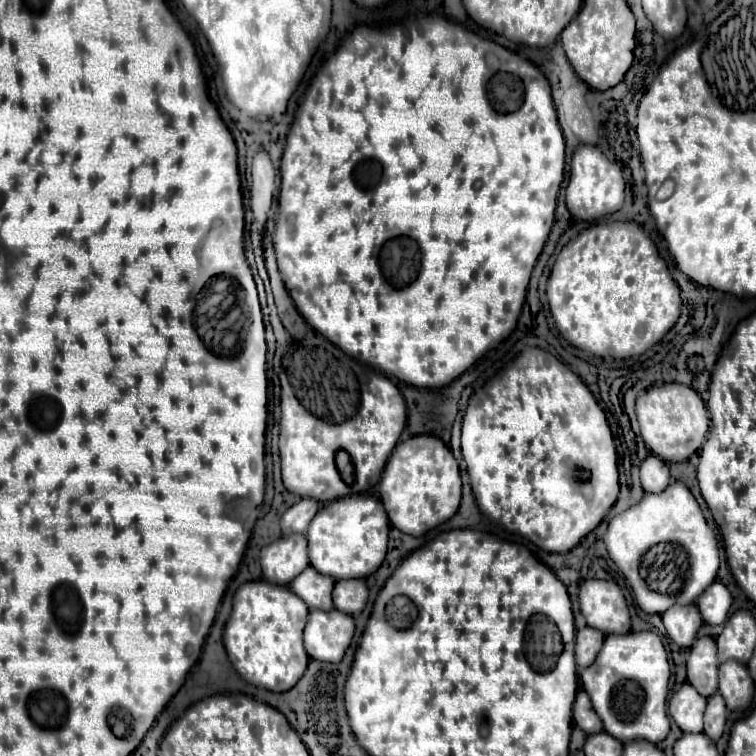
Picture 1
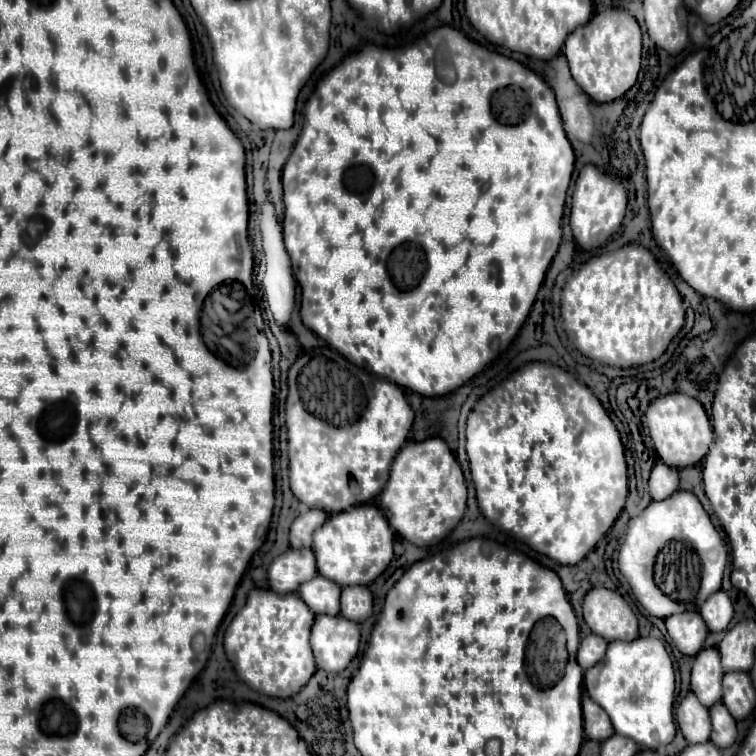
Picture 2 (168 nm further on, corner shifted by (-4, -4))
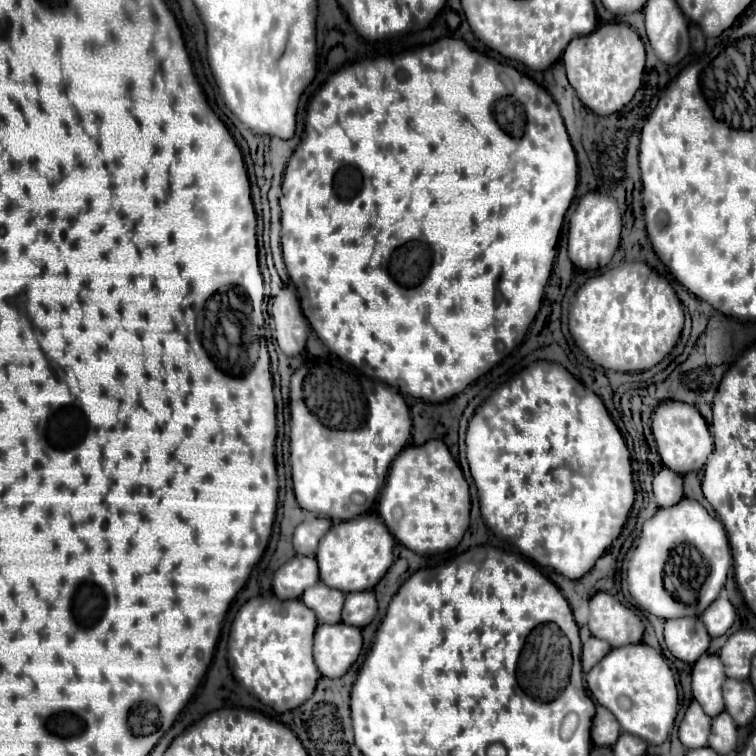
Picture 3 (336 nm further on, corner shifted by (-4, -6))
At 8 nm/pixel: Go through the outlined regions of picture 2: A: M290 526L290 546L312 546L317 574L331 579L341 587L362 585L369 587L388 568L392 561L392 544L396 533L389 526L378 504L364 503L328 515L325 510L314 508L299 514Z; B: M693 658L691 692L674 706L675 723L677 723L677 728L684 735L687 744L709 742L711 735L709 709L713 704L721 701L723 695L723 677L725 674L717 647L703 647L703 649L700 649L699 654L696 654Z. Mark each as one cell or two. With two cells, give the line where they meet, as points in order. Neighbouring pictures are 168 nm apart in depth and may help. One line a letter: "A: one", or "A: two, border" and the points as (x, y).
A: two, border (329, 515), (312, 535), (312, 545)
B: two, border (691, 690), (698, 700), (709, 708)

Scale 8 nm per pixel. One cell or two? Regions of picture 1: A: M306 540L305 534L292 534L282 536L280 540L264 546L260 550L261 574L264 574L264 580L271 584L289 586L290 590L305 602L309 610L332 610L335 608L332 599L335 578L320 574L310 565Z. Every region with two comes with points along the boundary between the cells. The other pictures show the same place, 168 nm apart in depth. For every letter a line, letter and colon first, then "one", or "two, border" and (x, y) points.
A: two, border (309, 565), (298, 574), (289, 585)

